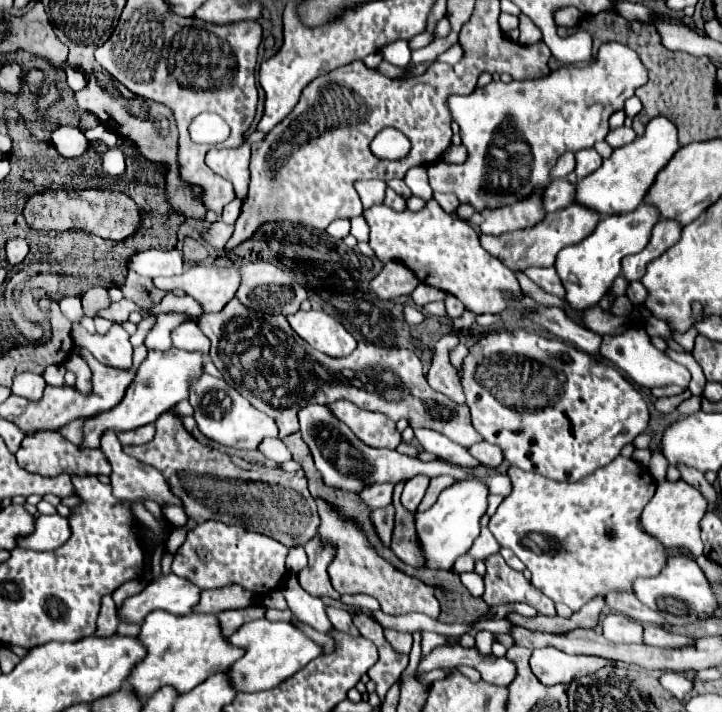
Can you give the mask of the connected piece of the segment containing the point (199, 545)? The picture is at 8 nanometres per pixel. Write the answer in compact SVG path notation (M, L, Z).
M209 519L187 531L185 543L179 547L171 563L171 571L183 579L189 579L201 589L241 585L245 591L263 597L269 591L275 591L281 583L281 577L285 577L287 553L289 549L285 545L267 535Z

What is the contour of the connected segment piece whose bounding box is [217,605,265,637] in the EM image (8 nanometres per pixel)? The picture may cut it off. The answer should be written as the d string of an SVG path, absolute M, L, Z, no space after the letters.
M245 607L245 609L239 609L239 611L223 611L223 613L219 613L217 617L221 617L219 619L219 627L221 627L221 633L223 635L233 635L233 631L237 631L237 627L241 627L241 625L245 625L245 623L249 623L249 621L255 621L255 619L259 619L259 617L263 617L265 615L265 609L261 609L261 607Z

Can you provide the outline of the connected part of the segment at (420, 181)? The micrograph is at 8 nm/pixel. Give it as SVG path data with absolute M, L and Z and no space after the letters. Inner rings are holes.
M423 165L421 167L411 167L405 175L405 183L407 183L407 187L411 189L413 195L417 195L425 201L429 201L433 197L433 191L427 183L427 169Z

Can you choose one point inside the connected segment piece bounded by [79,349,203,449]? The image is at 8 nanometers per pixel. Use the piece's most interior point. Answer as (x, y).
(161, 382)

